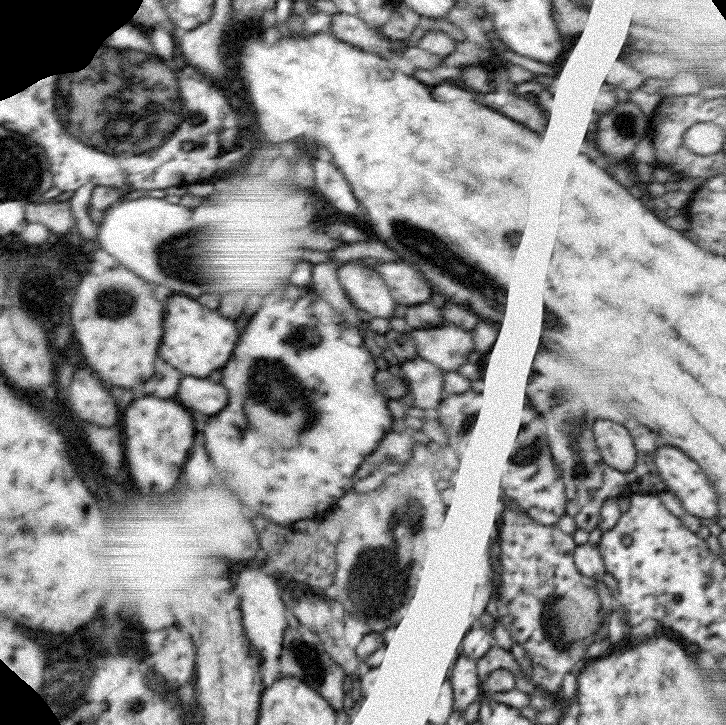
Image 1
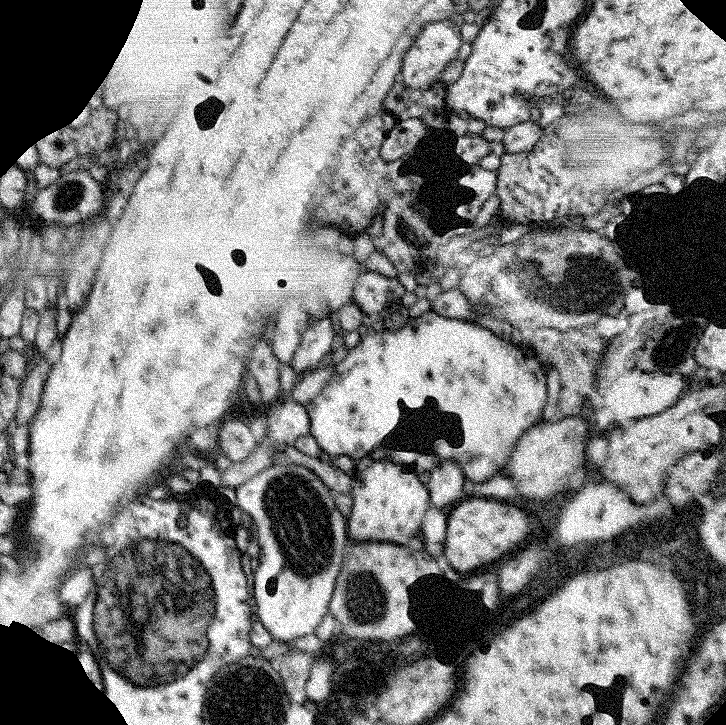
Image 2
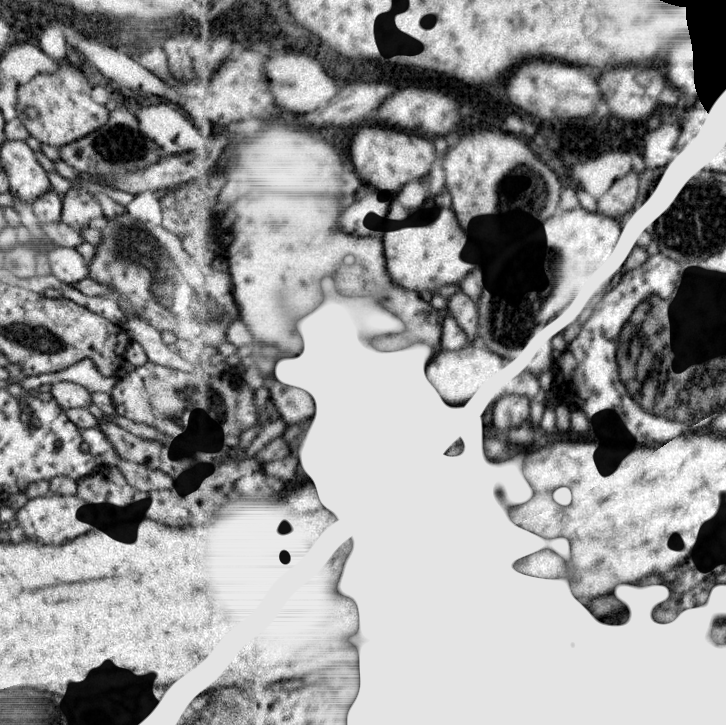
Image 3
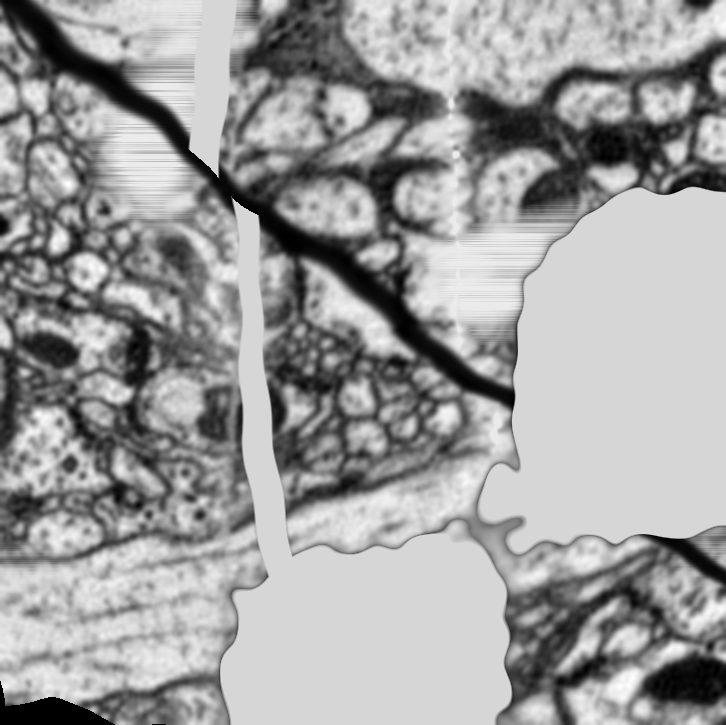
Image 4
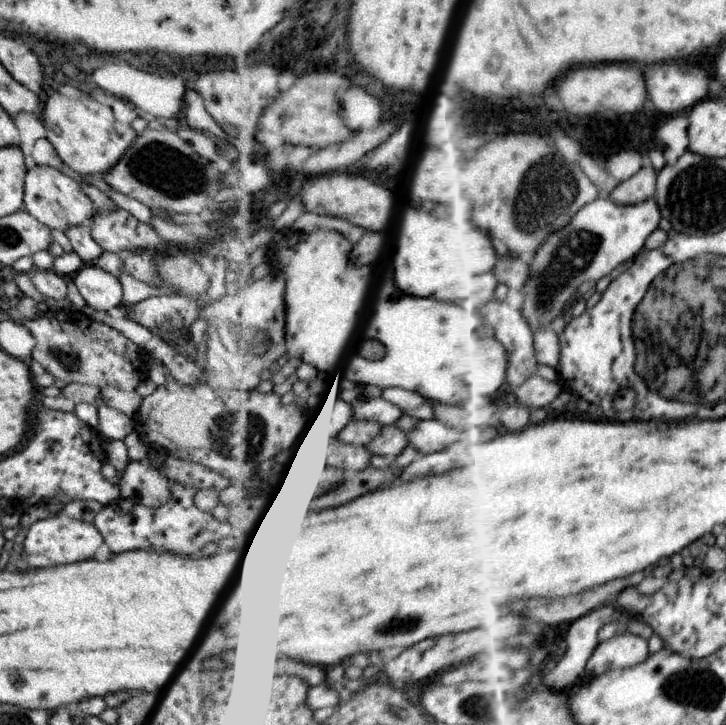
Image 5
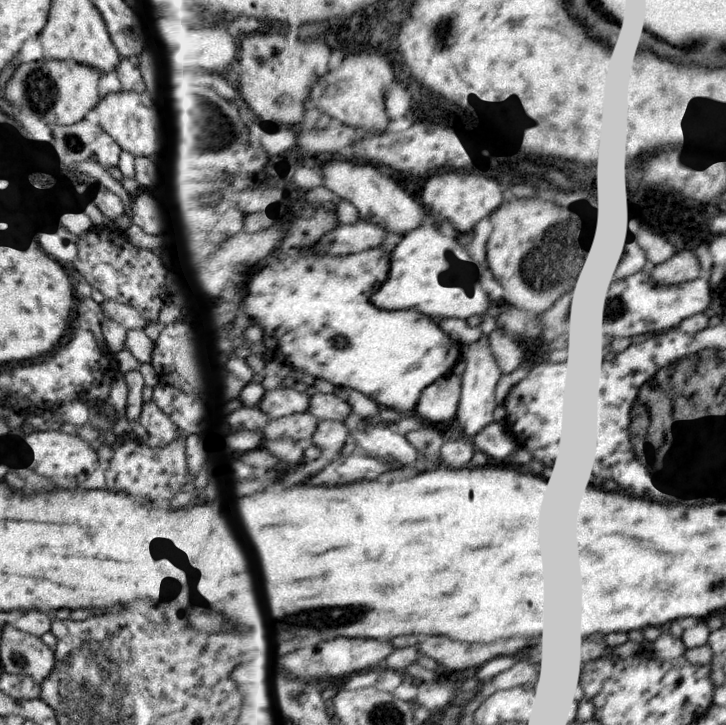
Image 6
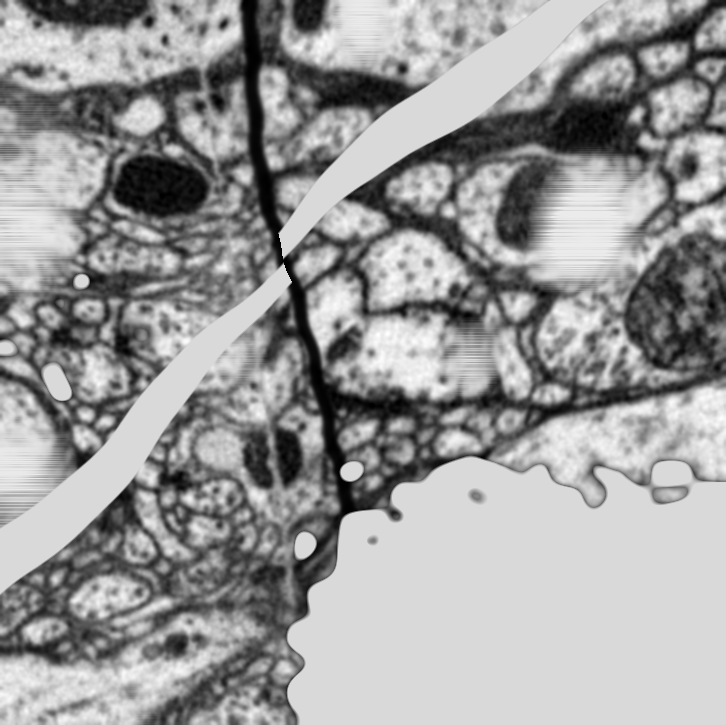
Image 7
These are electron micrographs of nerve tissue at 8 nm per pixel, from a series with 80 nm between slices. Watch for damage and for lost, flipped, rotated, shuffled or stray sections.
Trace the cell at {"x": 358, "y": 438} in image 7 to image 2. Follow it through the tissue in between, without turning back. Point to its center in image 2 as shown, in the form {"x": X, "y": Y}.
{"x": 373, "y": 292}

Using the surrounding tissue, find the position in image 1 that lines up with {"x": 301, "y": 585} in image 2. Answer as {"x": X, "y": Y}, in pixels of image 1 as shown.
{"x": 141, "y": 240}

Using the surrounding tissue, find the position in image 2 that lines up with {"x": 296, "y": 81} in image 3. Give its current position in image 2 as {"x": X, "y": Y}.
{"x": 589, "y": 519}

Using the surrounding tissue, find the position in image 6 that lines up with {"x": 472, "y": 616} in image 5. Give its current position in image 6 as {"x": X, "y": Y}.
{"x": 388, "y": 624}

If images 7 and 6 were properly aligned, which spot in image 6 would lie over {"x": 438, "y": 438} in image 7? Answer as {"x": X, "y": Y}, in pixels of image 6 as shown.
{"x": 375, "y": 437}

